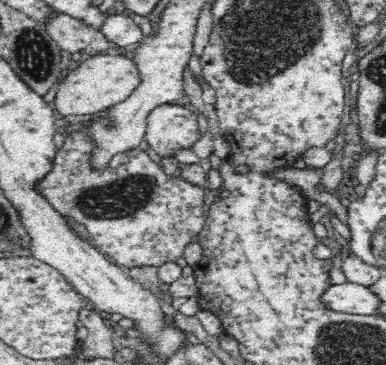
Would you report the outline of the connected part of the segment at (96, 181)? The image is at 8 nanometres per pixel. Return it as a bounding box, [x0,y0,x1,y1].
[33,132,205,267]

